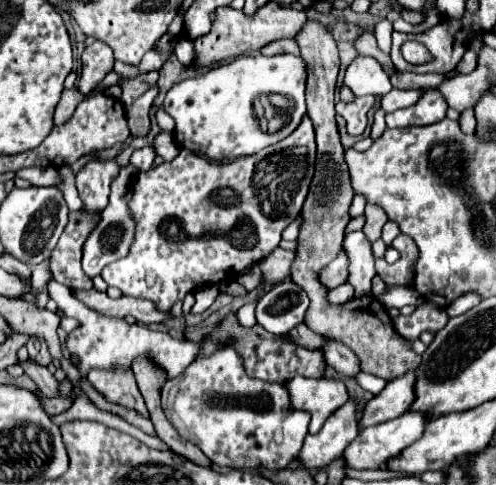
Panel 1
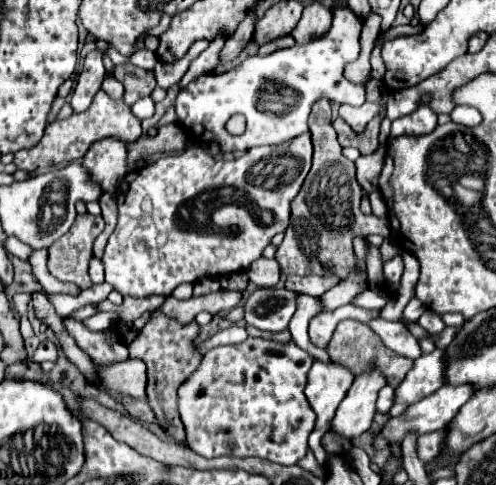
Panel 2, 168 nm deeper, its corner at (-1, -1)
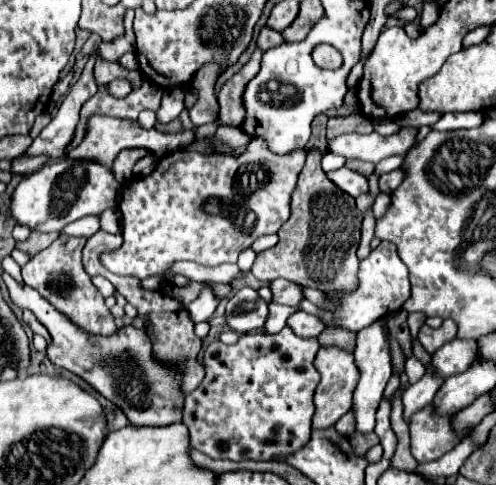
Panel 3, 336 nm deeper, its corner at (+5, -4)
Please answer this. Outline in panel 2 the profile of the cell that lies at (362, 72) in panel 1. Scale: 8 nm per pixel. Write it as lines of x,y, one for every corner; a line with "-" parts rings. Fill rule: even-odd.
334,1
332,15
332,27
322,37
304,45
274,51
274,55
248,57
224,73
200,75
180,91
176,97
176,115
186,133
190,131
190,139
194,139
196,131
198,141
216,141
220,143
222,153
248,151
258,145
280,145
308,133
308,115
318,99
360,107
366,101
366,87
350,83
344,79
342,71
346,63
356,61
360,55
360,31
364,19
340,1
-
234,113
246,117
246,131
242,135
230,135
226,131
226,121

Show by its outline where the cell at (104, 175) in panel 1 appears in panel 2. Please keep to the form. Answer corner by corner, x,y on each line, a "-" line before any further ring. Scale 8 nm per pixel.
116,137
96,141
82,157
82,165
104,191
114,193
118,189
118,181
126,175
126,143

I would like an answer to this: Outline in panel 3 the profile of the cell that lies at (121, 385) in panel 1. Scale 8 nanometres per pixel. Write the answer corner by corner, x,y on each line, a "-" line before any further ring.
60,234
46,250
36,254
26,266
22,266
22,278
30,288
38,290
58,312
62,312
70,322
74,322
86,334
110,336
118,326
104,304
104,296
94,288
90,276
84,272
80,256
84,244
86,238

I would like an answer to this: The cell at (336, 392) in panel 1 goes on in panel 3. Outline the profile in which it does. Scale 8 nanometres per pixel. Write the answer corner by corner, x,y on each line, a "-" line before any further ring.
320,348
318,356
314,360
316,370
320,372
320,384
314,392
314,418
312,418
312,428
320,430
320,428
330,428
334,426
334,422
346,414
350,410
350,402
352,402
352,388
356,386
358,380
358,368
354,364
354,356
350,352
338,350
338,348

